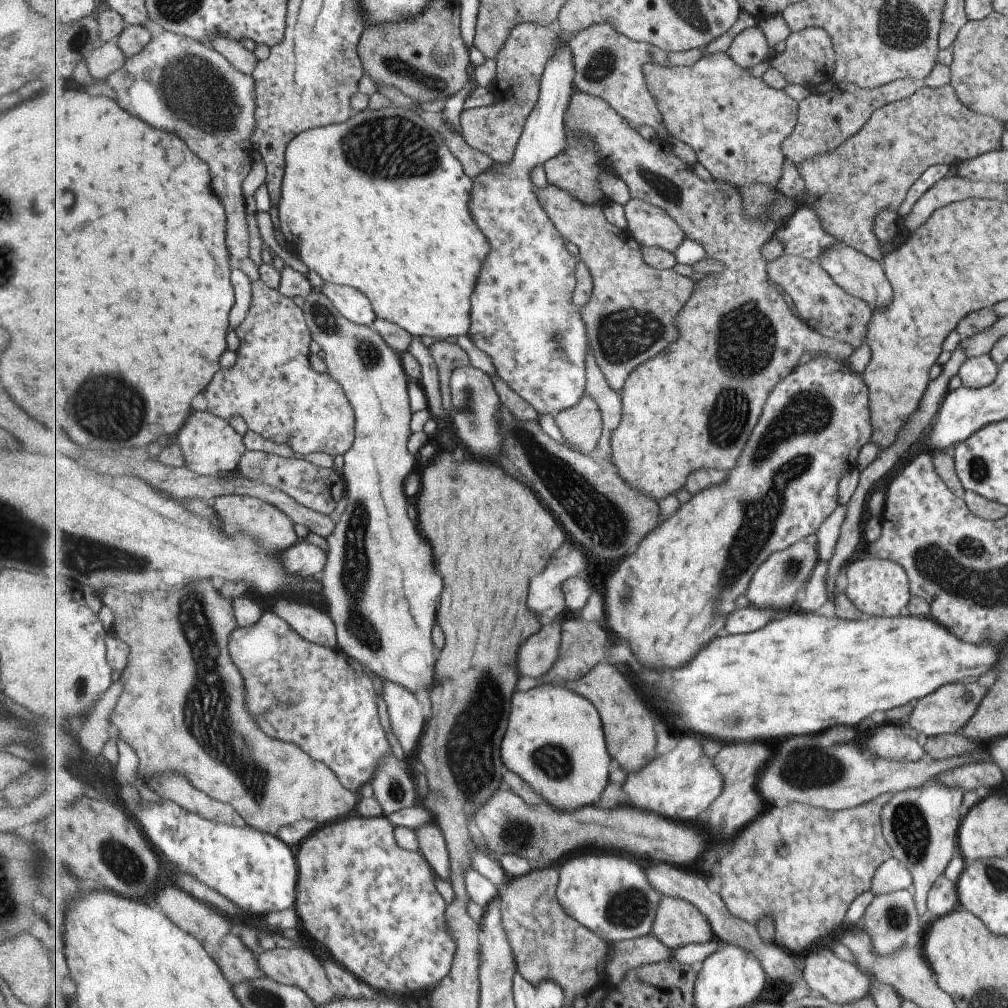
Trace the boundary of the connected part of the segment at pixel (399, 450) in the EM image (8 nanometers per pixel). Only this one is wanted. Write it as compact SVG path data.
M315 289L307 296L303 304L305 319L307 320L310 331L312 332L313 341L319 344L319 347L325 353L325 362L327 362L328 374L331 374L337 382L341 382L343 390L349 394L349 401L353 404L356 411L356 442L352 450L344 455L344 464L341 474L346 481L346 491L348 494L348 505L342 513L339 522L336 524L333 534L329 538L331 547L328 549L328 562L324 571L321 573L321 584L325 590L325 598L328 606L328 614L331 616L337 628L338 647L343 650L349 658L355 660L361 665L369 668L379 679L389 680L389 682L399 682L403 688L409 688L411 692L417 692L419 688L431 688L435 682L435 644L433 644L433 626L437 620L437 600L443 592L443 578L437 574L435 564L433 564L433 554L431 546L427 540L421 536L421 530L417 528L415 520L409 514L409 505L411 500L405 493L405 484L408 477L415 468L415 456L411 453L408 443L412 437L412 414L409 406L409 385L408 375L405 373L404 364L402 363L401 354L397 353L373 327L359 325L342 316L339 310L334 306L332 299L323 294L321 290Z

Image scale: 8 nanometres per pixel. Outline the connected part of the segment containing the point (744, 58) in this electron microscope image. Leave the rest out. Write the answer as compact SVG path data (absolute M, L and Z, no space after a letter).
M759 24L740 32L728 48L727 54L737 62L737 66L745 70L752 69L772 56L767 36Z

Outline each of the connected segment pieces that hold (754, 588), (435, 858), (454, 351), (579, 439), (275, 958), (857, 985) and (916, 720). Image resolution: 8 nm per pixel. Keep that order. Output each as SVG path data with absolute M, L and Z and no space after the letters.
M805 539L786 550L772 553L753 576L744 602L757 606L757 608L773 608L778 613L789 612L789 608L797 600L799 588L805 584L807 586L813 576L815 560L817 560L817 554L815 554L813 546Z
M436 822L417 828L417 838L421 844L420 852L425 856L436 875L451 882L451 854L445 834Z
M443 339L436 341L431 347L431 354L437 362L437 369L440 375L440 388L442 391L442 404L447 400L452 400L451 376L457 368L470 366L469 354L453 342L446 342Z
M584 393L579 404L561 411L554 418L569 447L596 454L604 434L604 419L595 398Z
M302 947L273 948L260 951L258 960L266 977L289 986L300 987L317 1007L327 1006L329 1002L333 1002L337 998L335 989L332 987L327 972L325 972L325 966L311 952L305 951Z
M819 946L819 948L806 953L804 957L801 957L801 963L804 980L811 989L812 994L824 996L828 1002L841 1005L847 1004L847 1002L857 1002L863 996L867 996L869 992L868 976L863 974L854 964L837 958L826 947Z
M953 682L945 684L934 692L931 692L931 694L917 700L917 704L915 704L909 714L905 728L916 730L924 734L925 737L956 733L975 713L985 692L987 692L987 688L981 686L981 684L977 684L977 682L969 682L967 684Z

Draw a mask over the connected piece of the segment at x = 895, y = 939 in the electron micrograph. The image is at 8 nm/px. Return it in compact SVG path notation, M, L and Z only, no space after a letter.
M902 889L874 896L865 908L859 926L871 938L871 952L877 956L885 956L893 954L895 950L901 950L901 946L920 946L919 934L924 925L919 922L919 914L915 909L911 891Z

